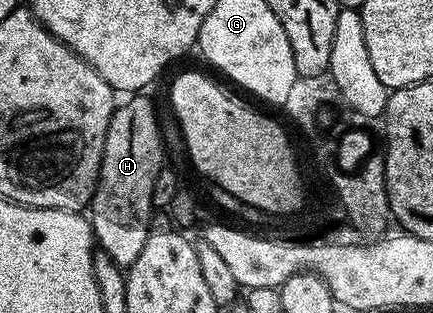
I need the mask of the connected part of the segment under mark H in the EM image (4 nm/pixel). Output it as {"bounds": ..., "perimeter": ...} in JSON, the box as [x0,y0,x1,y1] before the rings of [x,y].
{"bounds":[87,95,163,267],"perimeter":[[[133,95],[126,101],[129,101],[126,105],[118,104],[113,110],[105,136],[97,189],[87,213],[96,248],[120,267],[135,263],[139,251],[143,251],[143,243],[147,243],[151,232],[149,216],[155,213],[151,191],[163,168],[161,133],[157,130],[157,113],[152,103],[145,95]]]}

